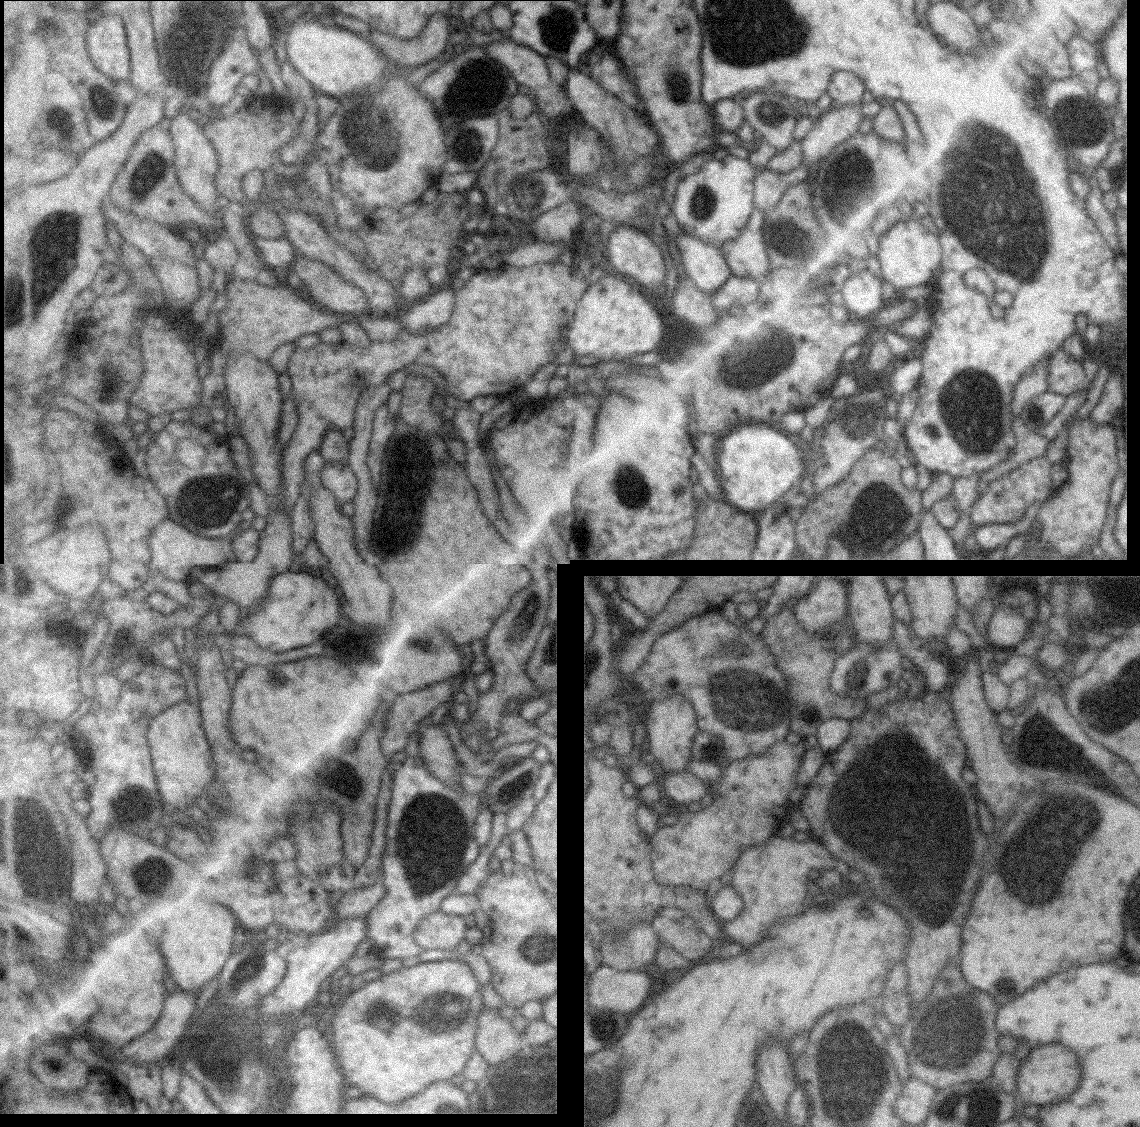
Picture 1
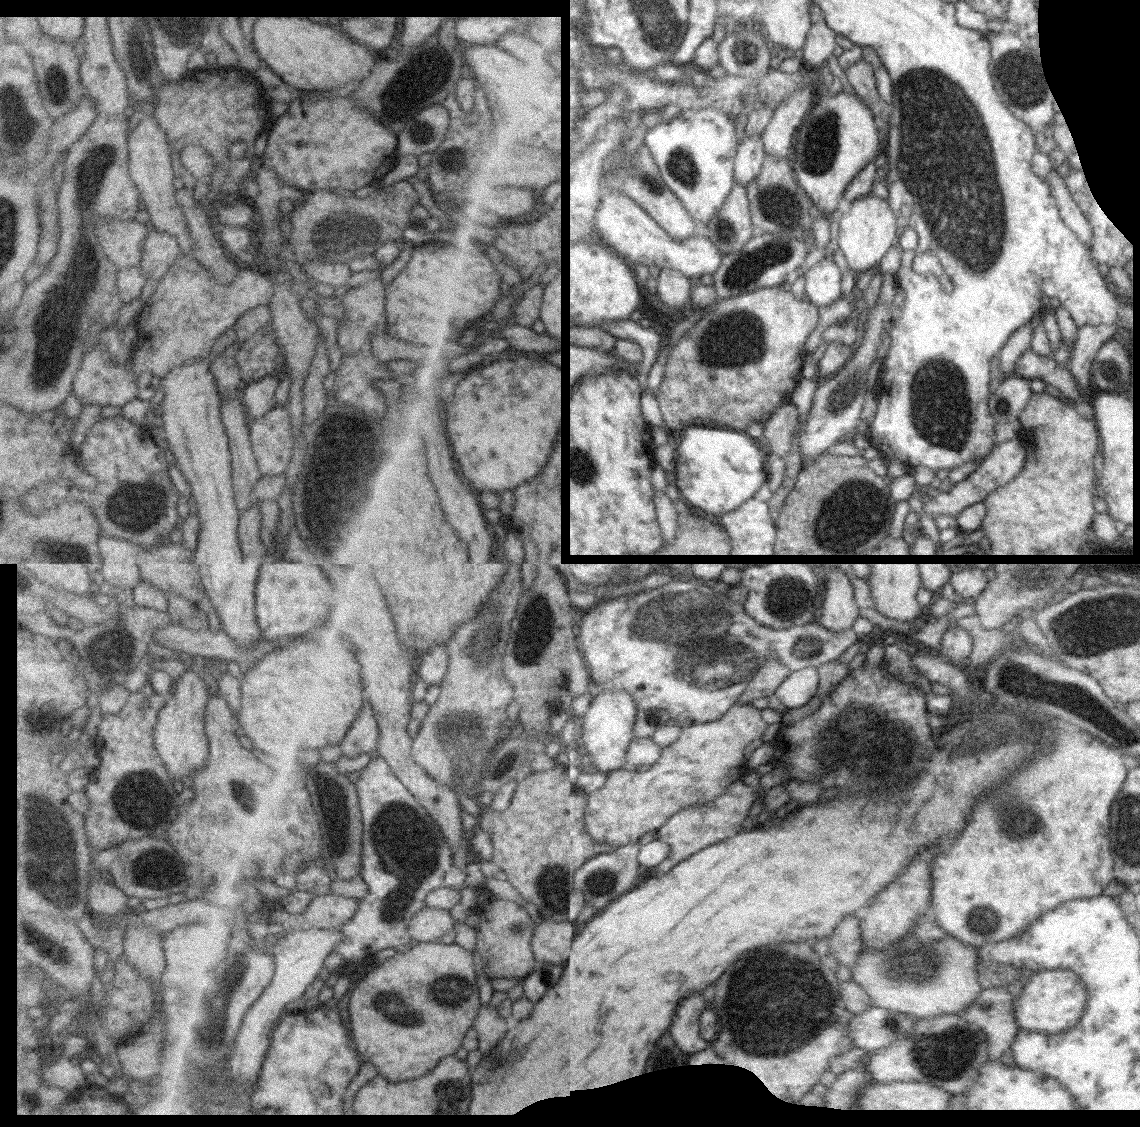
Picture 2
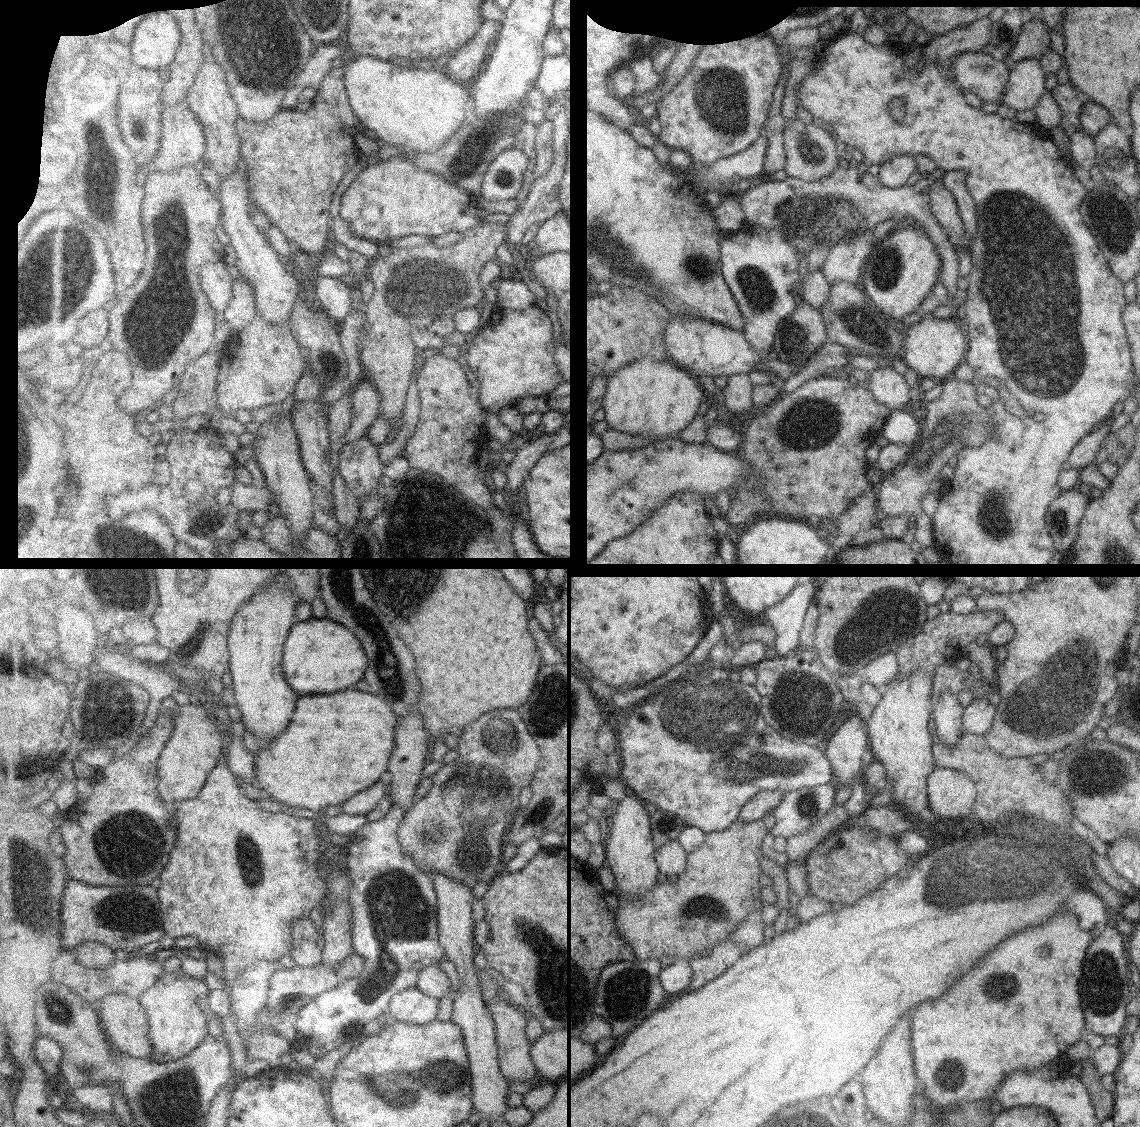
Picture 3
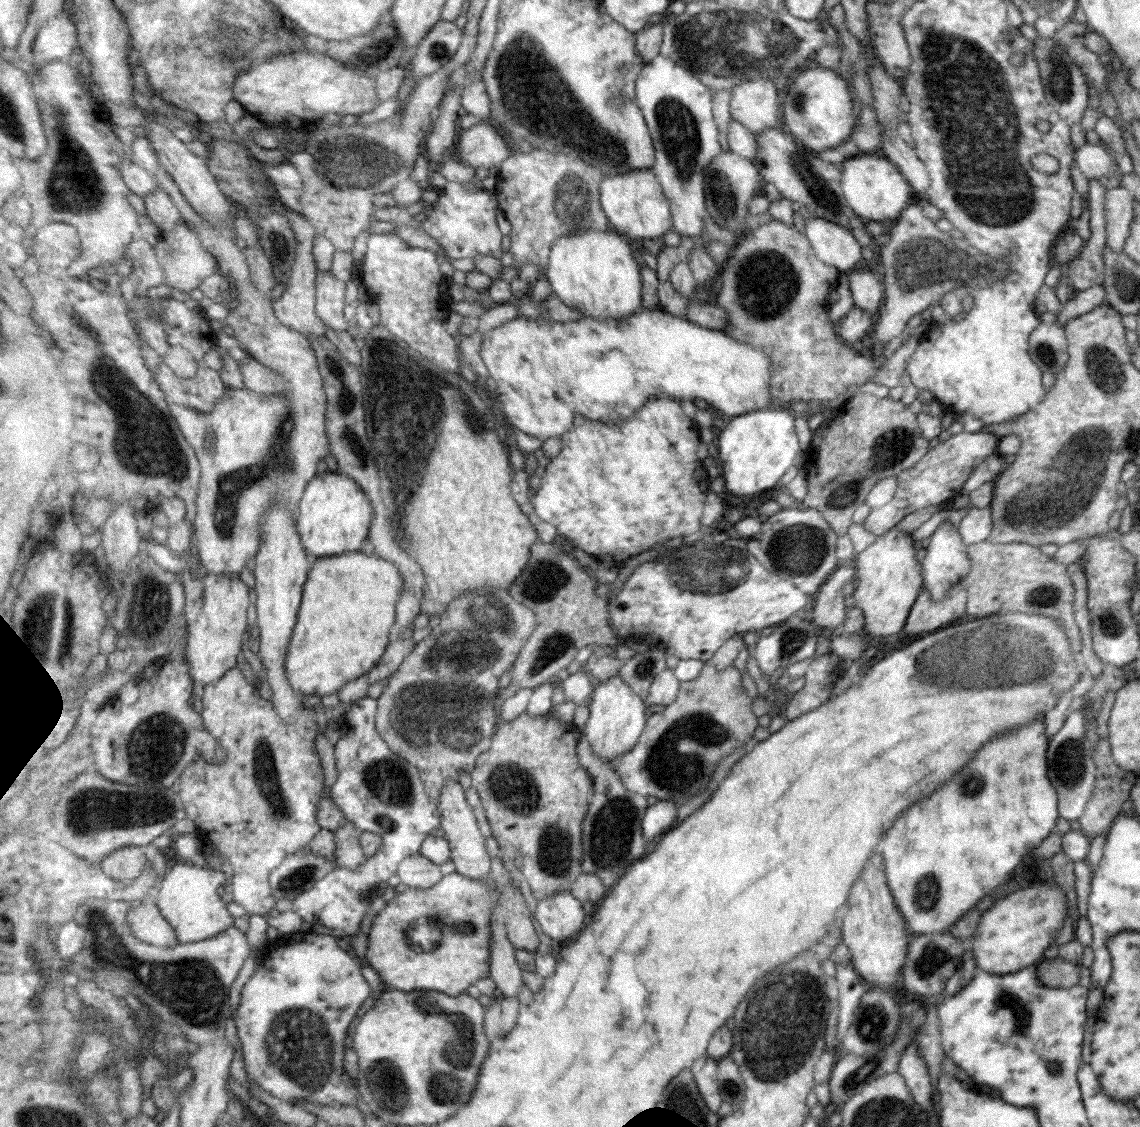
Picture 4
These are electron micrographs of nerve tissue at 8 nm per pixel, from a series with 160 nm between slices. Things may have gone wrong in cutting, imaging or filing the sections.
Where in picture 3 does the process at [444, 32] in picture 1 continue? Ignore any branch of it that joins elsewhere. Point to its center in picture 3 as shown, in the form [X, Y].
[467, 61]

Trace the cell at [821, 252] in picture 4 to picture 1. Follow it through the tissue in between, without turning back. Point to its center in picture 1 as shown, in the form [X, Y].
[862, 295]

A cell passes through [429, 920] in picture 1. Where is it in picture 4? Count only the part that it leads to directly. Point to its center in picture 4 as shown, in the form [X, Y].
[419, 872]

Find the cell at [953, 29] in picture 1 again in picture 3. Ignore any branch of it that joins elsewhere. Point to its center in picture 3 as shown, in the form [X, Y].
[976, 72]

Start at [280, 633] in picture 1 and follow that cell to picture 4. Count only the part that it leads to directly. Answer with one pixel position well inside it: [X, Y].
[330, 514]

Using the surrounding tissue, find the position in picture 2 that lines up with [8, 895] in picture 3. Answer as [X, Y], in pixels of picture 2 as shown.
[24, 861]

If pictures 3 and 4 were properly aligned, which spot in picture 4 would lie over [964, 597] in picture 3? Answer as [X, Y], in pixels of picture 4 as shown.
[965, 418]

